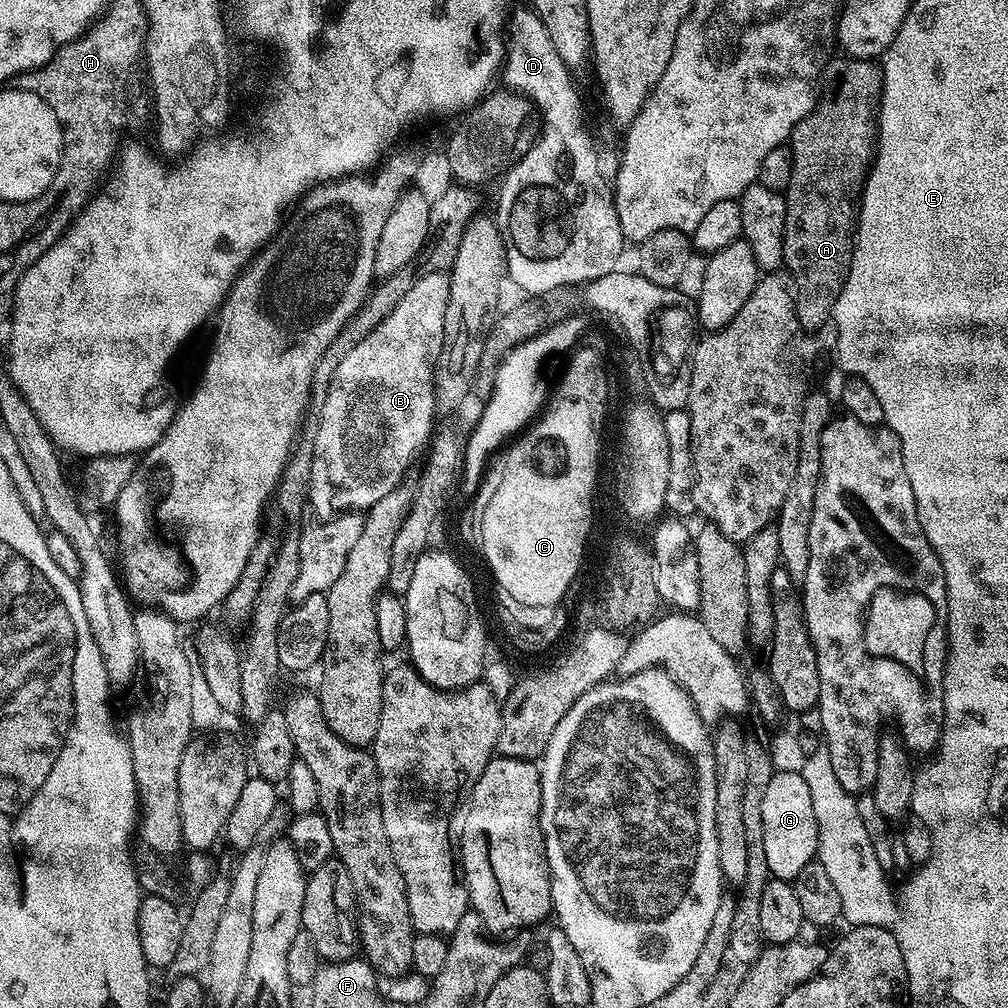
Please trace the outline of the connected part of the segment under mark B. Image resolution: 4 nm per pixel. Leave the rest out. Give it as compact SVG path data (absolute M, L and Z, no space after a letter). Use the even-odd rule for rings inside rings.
M441 270L439 272L423 273L414 282L414 286L410 286L406 298L402 298L402 302L398 302L398 306L394 306L391 314L369 336L362 338L362 342L358 342L358 346L354 346L354 350L350 350L350 354L346 354L346 358L342 358L342 366L338 366L338 370L330 382L330 390L326 394L326 402L318 409L320 421L316 424L316 440L313 439L311 441L312 465L310 466L310 482L308 483L309 489L312 490L316 490L316 487L323 480L328 484L336 483L336 492L344 499L338 506L340 512L363 513L365 509L372 508L374 502L382 502L382 498L386 498L386 494L390 494L390 490L394 490L394 486L398 486L400 481L405 479L405 476L409 473L407 470L412 464L412 459L420 451L420 455L425 451L426 445L434 432L432 422L436 416L438 417L434 370L438 362L438 354L442 350L442 334L446 326L446 304L448 302L450 302L450 278L448 277L448 272Z

